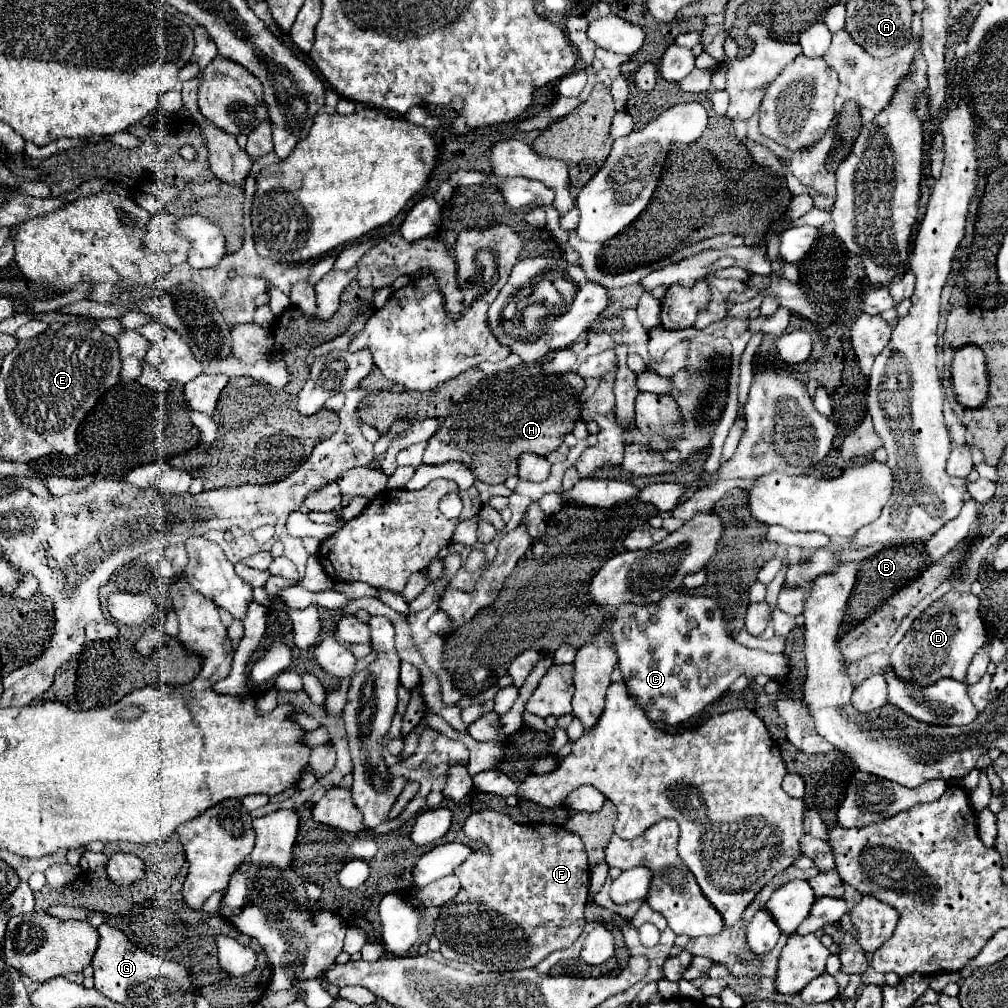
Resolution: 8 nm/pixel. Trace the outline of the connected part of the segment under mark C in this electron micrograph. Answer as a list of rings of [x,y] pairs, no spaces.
[[[674,590],[658,604],[620,606],[610,626],[624,682],[654,722],[680,724],[690,720],[720,698],[738,676],[764,674],[784,682],[790,672],[784,654],[750,650],[732,640],[712,598],[684,596]]]

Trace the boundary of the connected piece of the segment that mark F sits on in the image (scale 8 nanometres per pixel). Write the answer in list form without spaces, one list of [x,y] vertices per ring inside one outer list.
[[[480,810],[480,812],[474,812],[466,818],[466,824],[464,824],[464,834],[470,838],[470,840],[480,840],[488,850],[484,852],[474,852],[464,864],[460,864],[456,868],[456,876],[460,878],[460,892],[454,900],[446,902],[442,908],[440,908],[440,916],[436,920],[436,928],[434,928],[434,936],[440,940],[442,948],[442,956],[448,958],[448,960],[456,960],[456,962],[466,962],[470,966],[474,966],[474,970],[478,972],[492,972],[492,970],[498,970],[498,972],[504,972],[504,970],[522,970],[522,968],[534,968],[540,960],[544,960],[546,956],[550,956],[552,952],[556,950],[564,950],[564,948],[570,948],[578,936],[582,934],[582,928],[586,924],[584,920],[584,906],[588,902],[588,858],[586,858],[586,852],[584,852],[584,842],[580,840],[580,836],[576,836],[574,832],[568,832],[564,830],[562,826],[554,826],[554,824],[516,824],[510,816],[502,814],[502,812],[496,812],[496,810]]]

